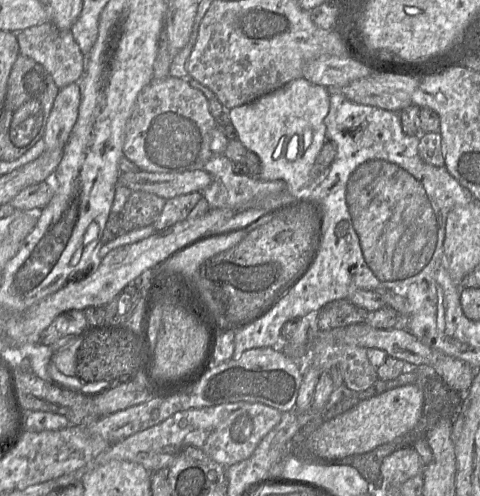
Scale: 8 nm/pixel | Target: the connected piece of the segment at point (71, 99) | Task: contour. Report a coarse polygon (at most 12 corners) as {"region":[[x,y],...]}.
{"region":[[80,82],[59,90],[45,150],[65,147],[77,122]]}

